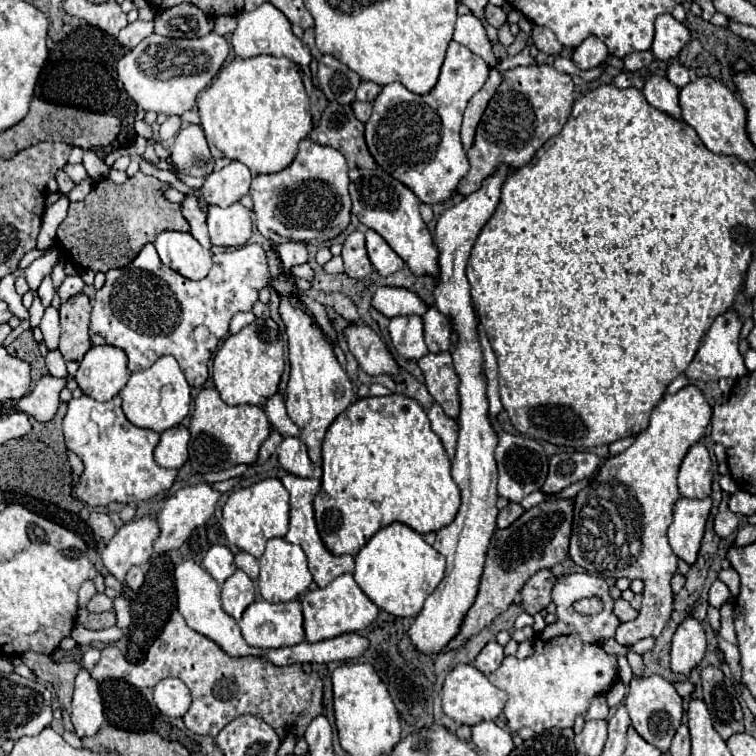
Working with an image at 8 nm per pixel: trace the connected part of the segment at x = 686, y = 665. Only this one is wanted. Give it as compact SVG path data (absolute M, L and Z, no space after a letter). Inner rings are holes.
M686 618L674 632L670 648L670 668L678 676L688 676L696 668L706 652L706 636L694 618Z

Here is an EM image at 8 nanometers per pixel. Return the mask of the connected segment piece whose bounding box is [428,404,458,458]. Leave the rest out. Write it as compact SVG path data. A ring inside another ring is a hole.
M434 404L428 410L428 418L432 422L432 430L440 436L448 456L454 458L454 448L456 448L456 438L458 438L458 422L454 418L446 416L440 404Z

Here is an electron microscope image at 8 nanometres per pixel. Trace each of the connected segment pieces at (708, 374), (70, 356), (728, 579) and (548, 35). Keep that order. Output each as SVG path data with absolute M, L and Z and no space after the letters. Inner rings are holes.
M730 308L728 312L716 316L714 322L712 322L712 326L706 330L700 348L698 348L694 360L690 362L688 370L686 370L686 376L688 376L690 380L703 380L708 382L711 380L718 381L721 378L738 380L738 378L742 378L744 374L748 374L746 366L744 366L744 358L742 358L742 354L740 354L740 350L738 350L740 330L742 330L742 320L740 320L740 316L738 316L736 310Z
M76 294L60 306L60 322L62 322L62 336L58 350L62 352L64 360L80 362L86 350L92 346L88 324L90 324L90 300L86 294Z
M728 568L728 570L722 570L720 572L720 576L718 576L728 588L730 588L730 592L736 596L738 592L740 592L740 576L738 576L738 572L734 570L734 568Z
M534 26L532 40L534 40L534 46L544 54L560 54L562 50L562 44L556 40L554 32L544 26Z

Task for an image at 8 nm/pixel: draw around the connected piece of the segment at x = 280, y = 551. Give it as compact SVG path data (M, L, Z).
M272 538L272 540L268 540L266 550L258 560L260 560L258 586L260 586L262 598L266 602L290 602L290 600L296 600L312 584L312 574L308 570L306 554L298 544L290 544L284 538Z

